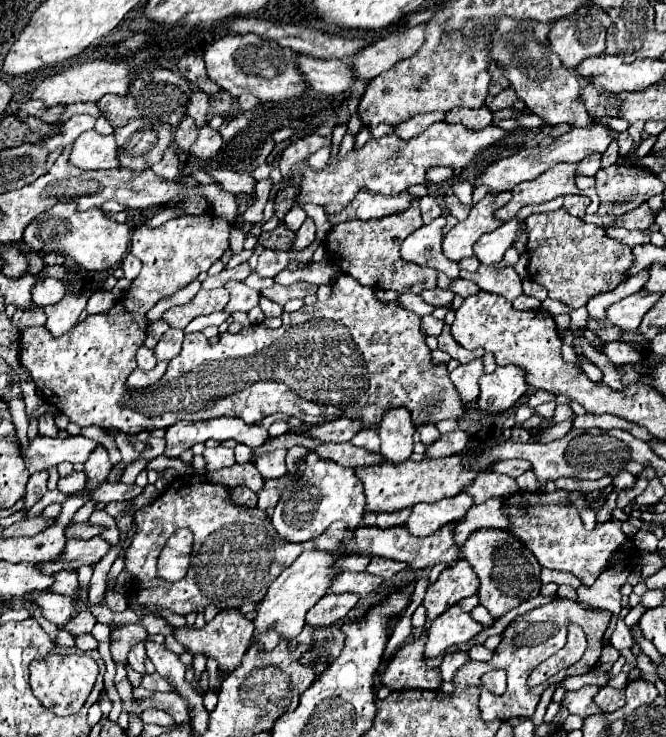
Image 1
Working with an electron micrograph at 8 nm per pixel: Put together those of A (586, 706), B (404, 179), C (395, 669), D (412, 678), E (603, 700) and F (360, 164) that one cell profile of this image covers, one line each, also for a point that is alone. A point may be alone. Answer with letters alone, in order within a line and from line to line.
A
B F
C D
E

